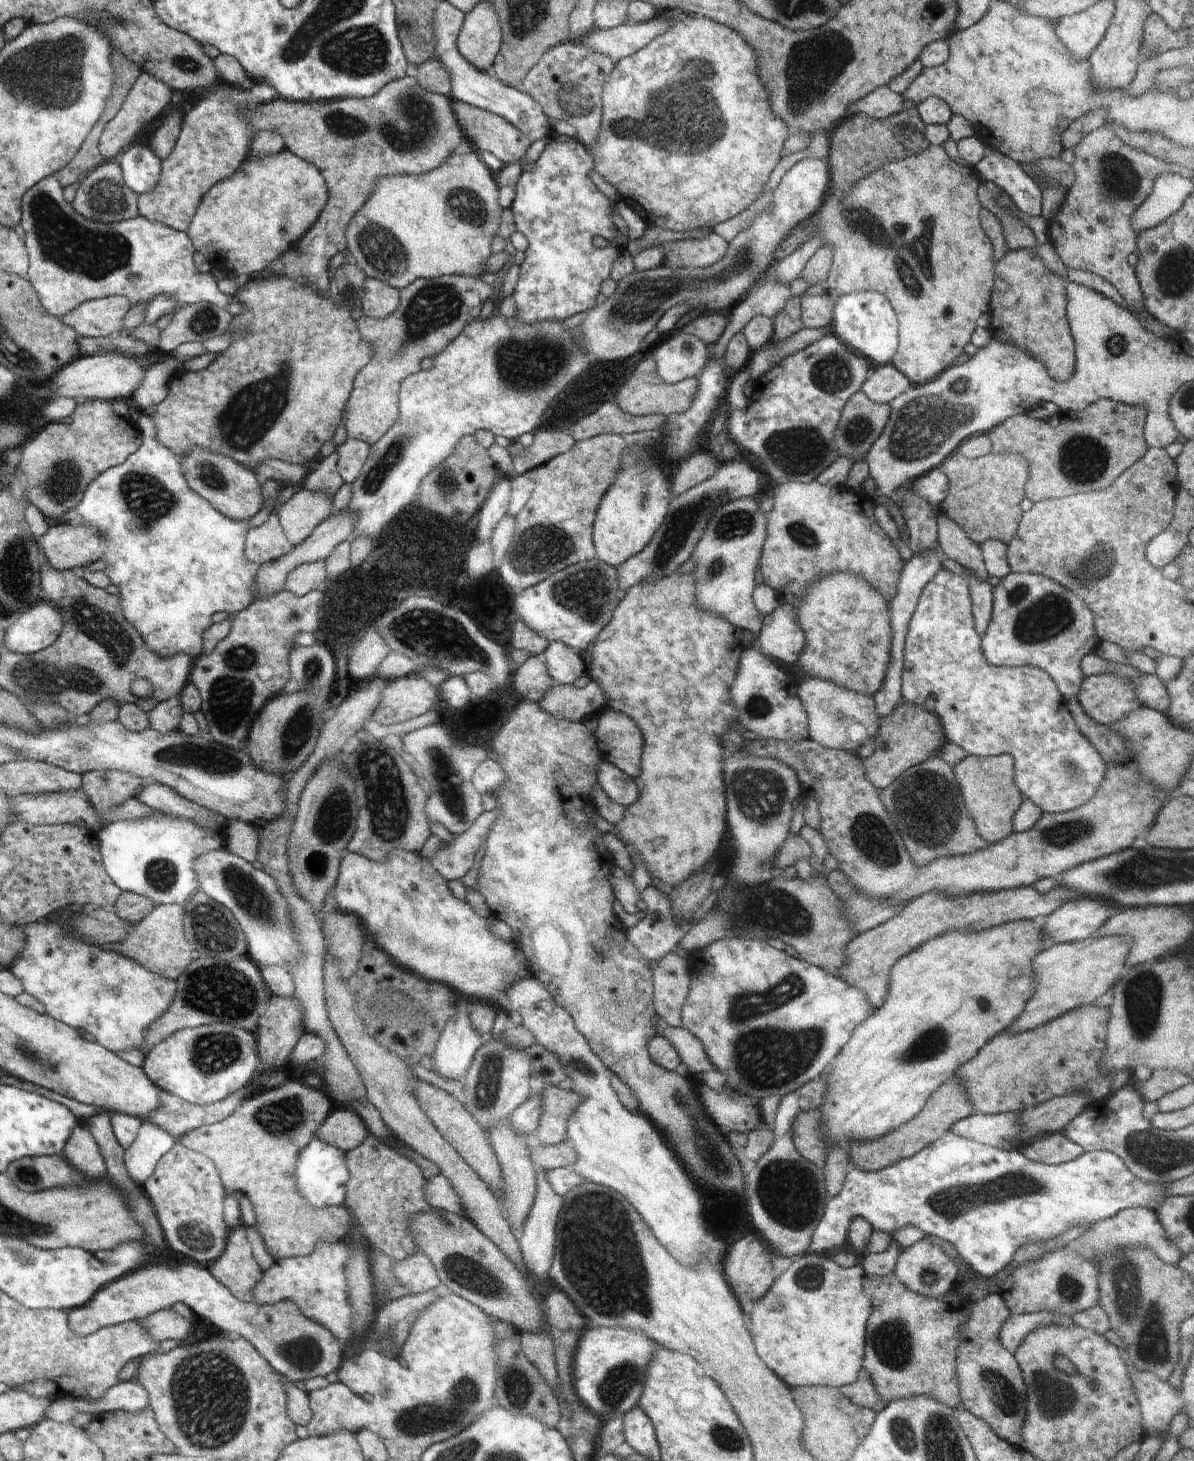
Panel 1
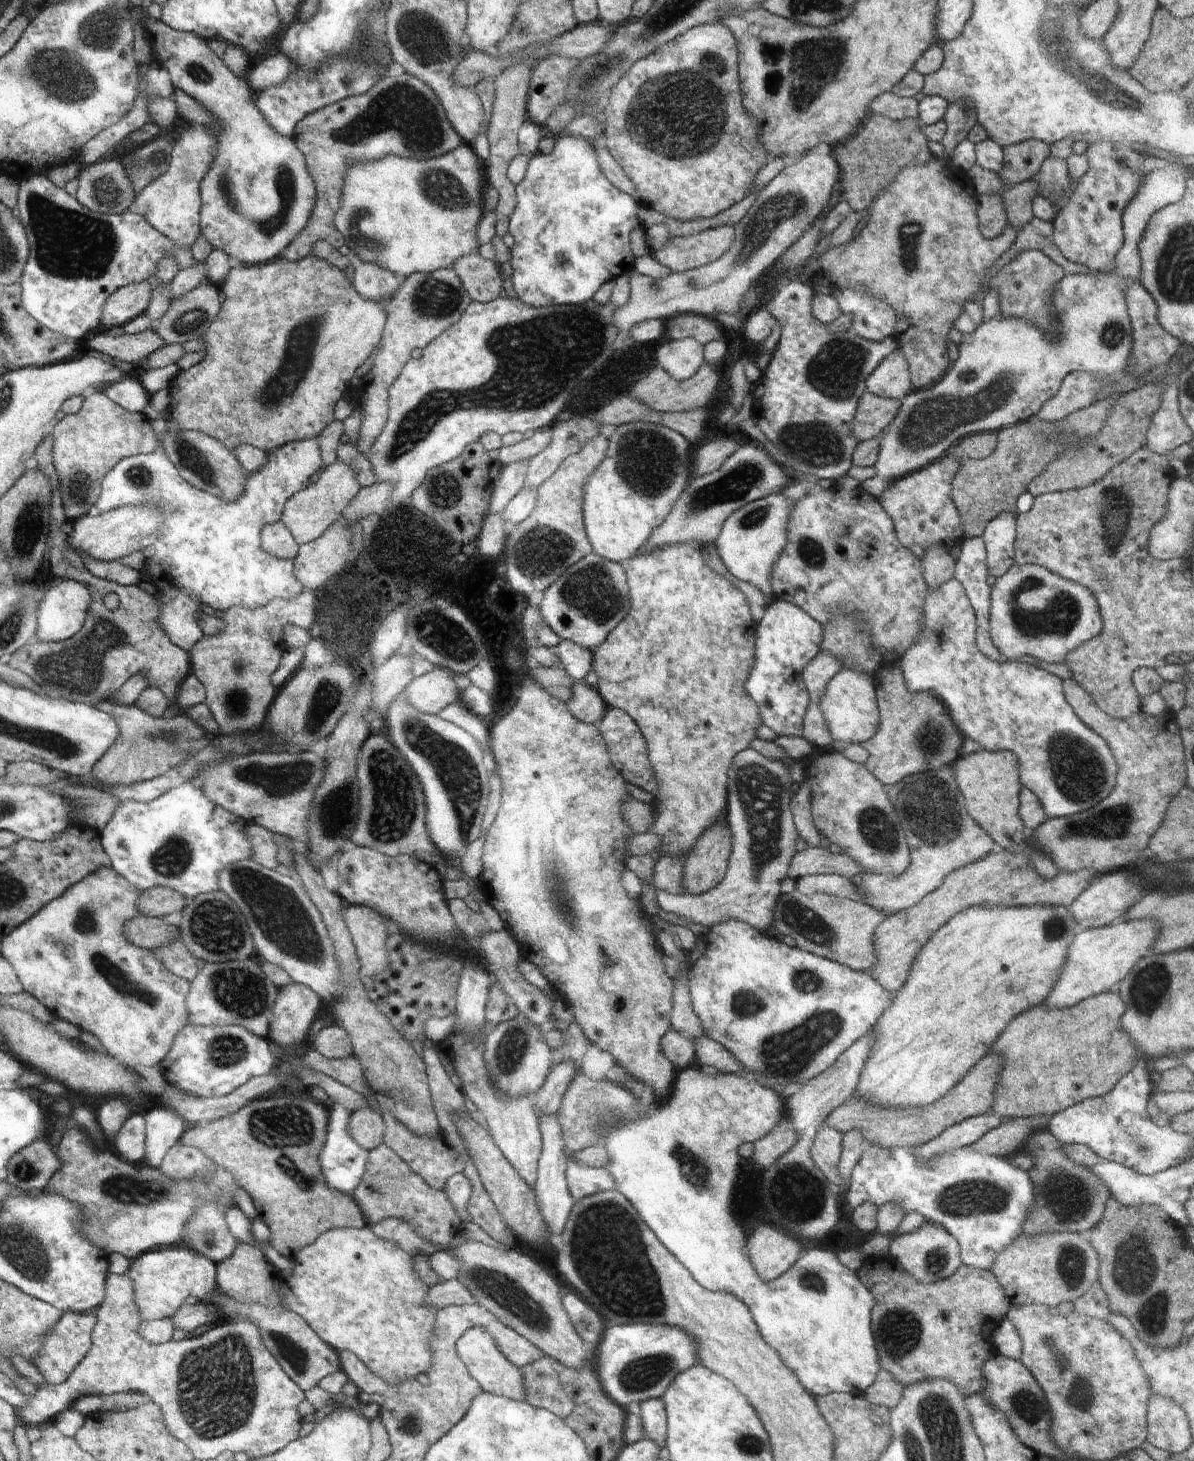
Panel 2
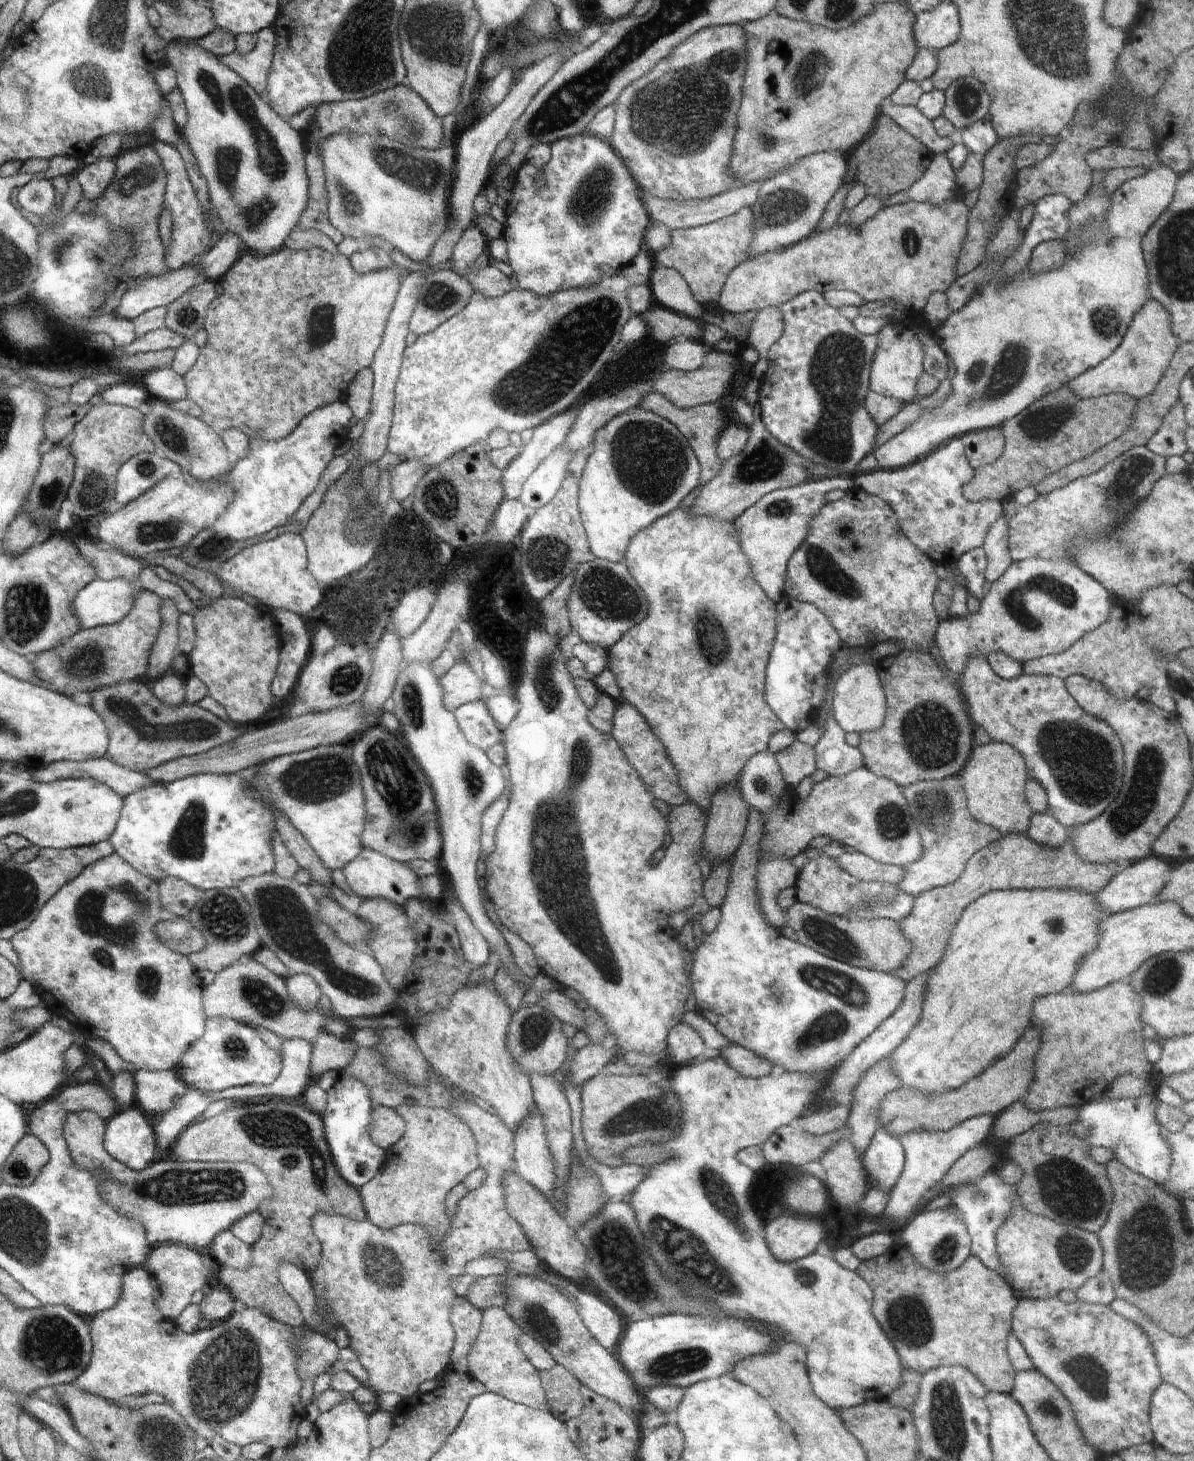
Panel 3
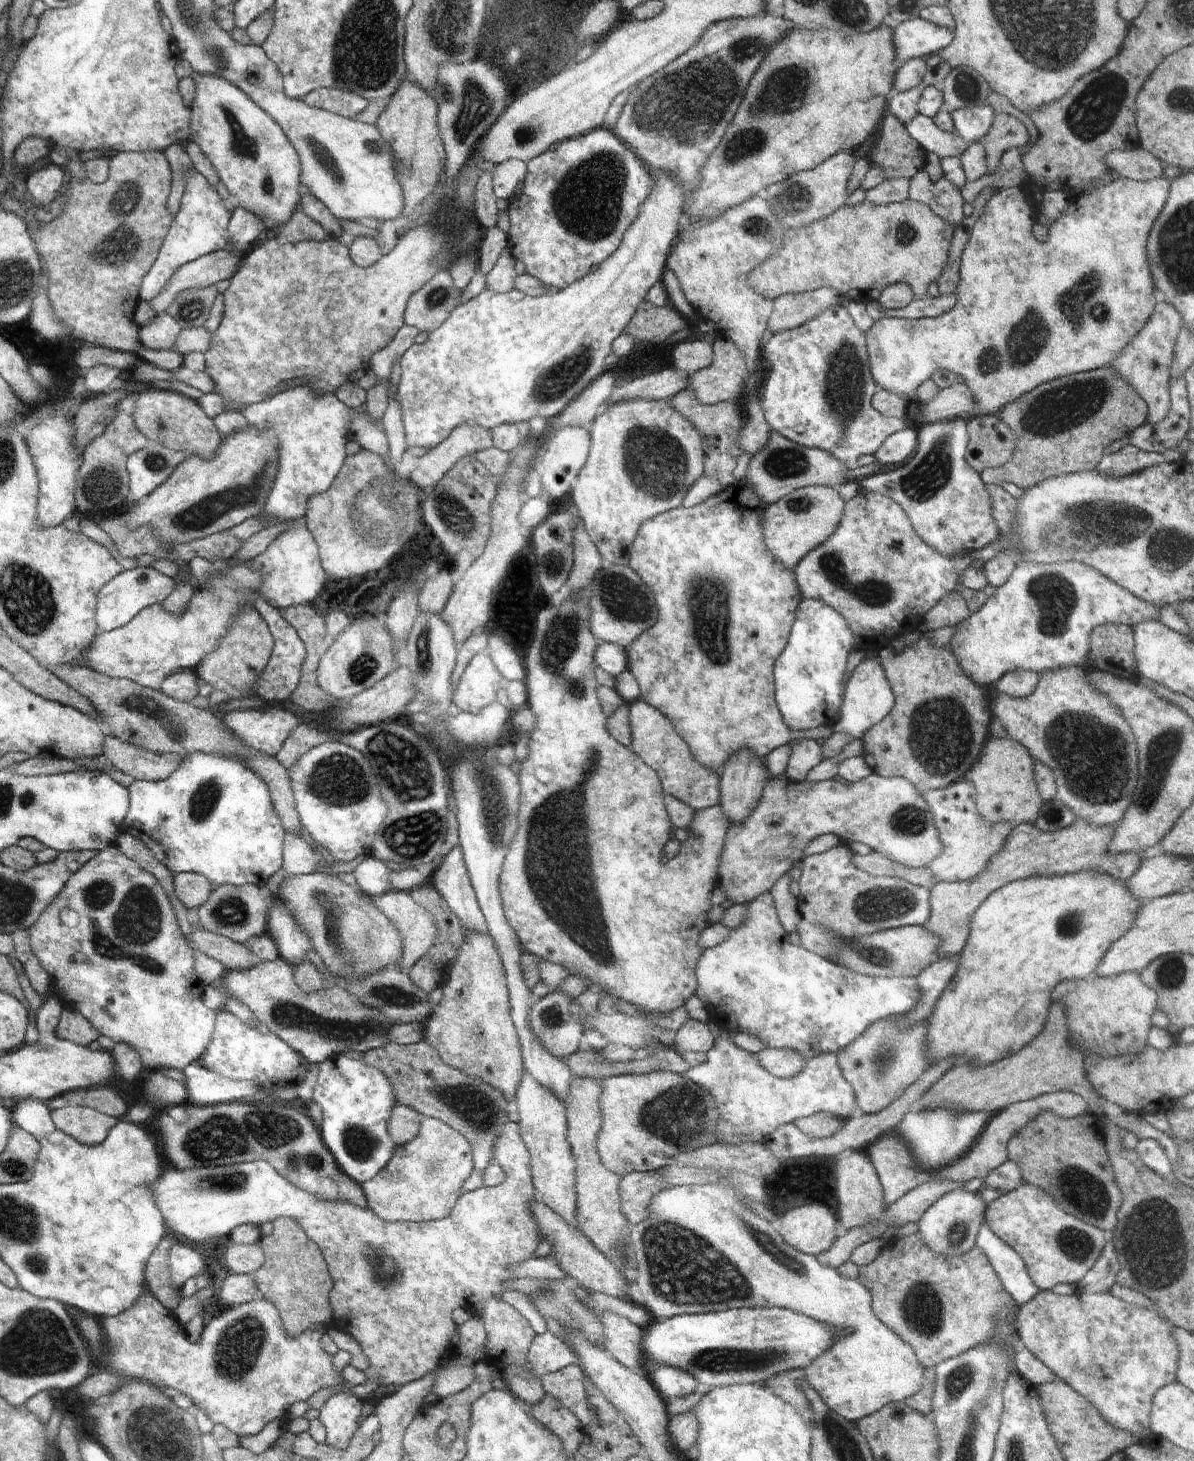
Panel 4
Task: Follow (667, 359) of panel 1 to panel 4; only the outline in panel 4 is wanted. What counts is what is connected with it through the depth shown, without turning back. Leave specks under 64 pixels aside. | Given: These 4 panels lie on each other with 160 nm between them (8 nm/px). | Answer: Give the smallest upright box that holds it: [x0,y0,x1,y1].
[672,339,713,375]

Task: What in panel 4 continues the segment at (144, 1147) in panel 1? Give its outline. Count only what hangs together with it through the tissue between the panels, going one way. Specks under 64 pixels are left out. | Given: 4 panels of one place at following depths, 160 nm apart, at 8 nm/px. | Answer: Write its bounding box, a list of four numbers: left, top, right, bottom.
[182,1061,261,1106]

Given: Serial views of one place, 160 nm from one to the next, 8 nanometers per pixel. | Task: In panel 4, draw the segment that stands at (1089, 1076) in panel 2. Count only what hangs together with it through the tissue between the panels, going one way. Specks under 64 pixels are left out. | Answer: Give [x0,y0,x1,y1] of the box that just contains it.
[1052,971,1158,1057]

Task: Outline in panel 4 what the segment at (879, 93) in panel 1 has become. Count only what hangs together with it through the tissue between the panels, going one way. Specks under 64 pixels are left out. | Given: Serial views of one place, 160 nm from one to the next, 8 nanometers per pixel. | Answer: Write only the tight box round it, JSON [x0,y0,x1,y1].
[904,113,968,159]

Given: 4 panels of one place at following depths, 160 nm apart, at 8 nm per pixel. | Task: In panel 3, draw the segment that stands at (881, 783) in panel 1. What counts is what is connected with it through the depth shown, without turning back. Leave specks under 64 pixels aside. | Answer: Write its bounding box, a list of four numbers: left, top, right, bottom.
[857,649,974,789]

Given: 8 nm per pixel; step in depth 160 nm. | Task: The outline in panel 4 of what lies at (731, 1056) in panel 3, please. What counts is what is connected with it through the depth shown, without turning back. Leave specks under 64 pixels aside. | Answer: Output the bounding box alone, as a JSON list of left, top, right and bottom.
[756,1048,807,1079]

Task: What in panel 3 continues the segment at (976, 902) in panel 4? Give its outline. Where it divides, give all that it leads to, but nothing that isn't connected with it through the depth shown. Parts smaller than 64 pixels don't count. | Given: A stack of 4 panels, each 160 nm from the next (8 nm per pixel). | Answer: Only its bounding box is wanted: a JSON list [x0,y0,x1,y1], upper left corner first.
[892,833,1118,983]

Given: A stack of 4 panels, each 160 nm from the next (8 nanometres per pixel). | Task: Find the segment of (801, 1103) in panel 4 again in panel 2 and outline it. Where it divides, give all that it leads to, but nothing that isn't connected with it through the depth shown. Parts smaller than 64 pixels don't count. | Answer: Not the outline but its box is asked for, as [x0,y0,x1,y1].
[598,1065,882,1397]

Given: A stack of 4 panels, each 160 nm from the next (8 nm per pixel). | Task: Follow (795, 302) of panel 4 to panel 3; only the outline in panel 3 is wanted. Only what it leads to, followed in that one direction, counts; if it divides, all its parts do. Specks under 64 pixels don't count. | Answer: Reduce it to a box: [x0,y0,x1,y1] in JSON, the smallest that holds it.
[746,307,784,356]

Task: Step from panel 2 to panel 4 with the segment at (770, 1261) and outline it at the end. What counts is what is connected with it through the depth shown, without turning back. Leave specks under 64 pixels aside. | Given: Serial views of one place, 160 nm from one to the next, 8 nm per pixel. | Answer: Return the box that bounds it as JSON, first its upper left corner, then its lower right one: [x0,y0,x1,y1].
[781,1202,842,1255]

